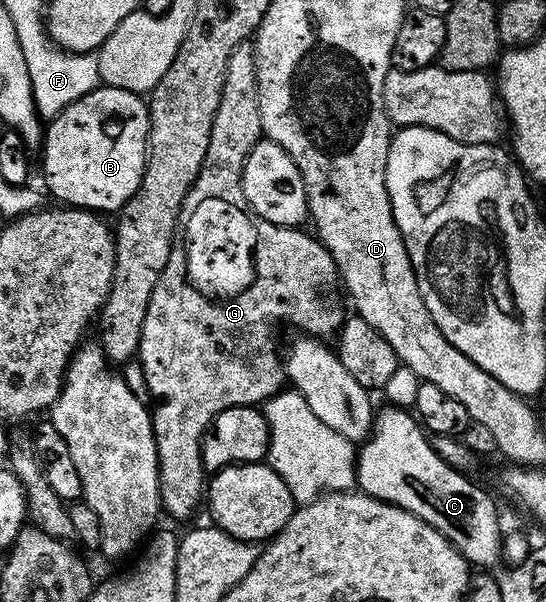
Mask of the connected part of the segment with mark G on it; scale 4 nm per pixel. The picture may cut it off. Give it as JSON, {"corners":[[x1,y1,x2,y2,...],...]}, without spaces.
{"corners":[[245,44,234,48,230,56,230,64,226,64,226,80,222,84,222,100,218,100,218,112,214,112,214,128,210,128,210,148,206,148,206,160,202,160,202,168,190,188,186,192,186,200,180,209,180,222,176,226,176,240,172,244,170,260,162,272,154,292,150,296,150,304,146,308,146,316,142,324,142,336,140,337,140,370,144,373,144,382,148,385,150,393,156,397,156,407,151,407,152,431,156,441,156,455,158,456,158,468,160,469,160,504,165,515,184,522,196,510,196,505,201,505,202,495,206,490,206,471,200,446,204,442,204,434,208,431,212,421,226,408,235,406,256,406,263,404,268,399,279,394,282,389,282,354,276,351,276,338,272,335,272,325,275,322,285,322,288,326,297,326,297,331,305,335,328,340,344,325,346,311,336,302,327,302,324,294,331,292,338,286,336,265,330,256,330,252,320,242,319,238,308,234,304,228,295,226,279,226,270,220,260,218,258,212,246,200,244,191,244,165,248,159,248,153,256,147,262,138,262,116,258,108,258,88,256,87,256,55,251,45]]}

